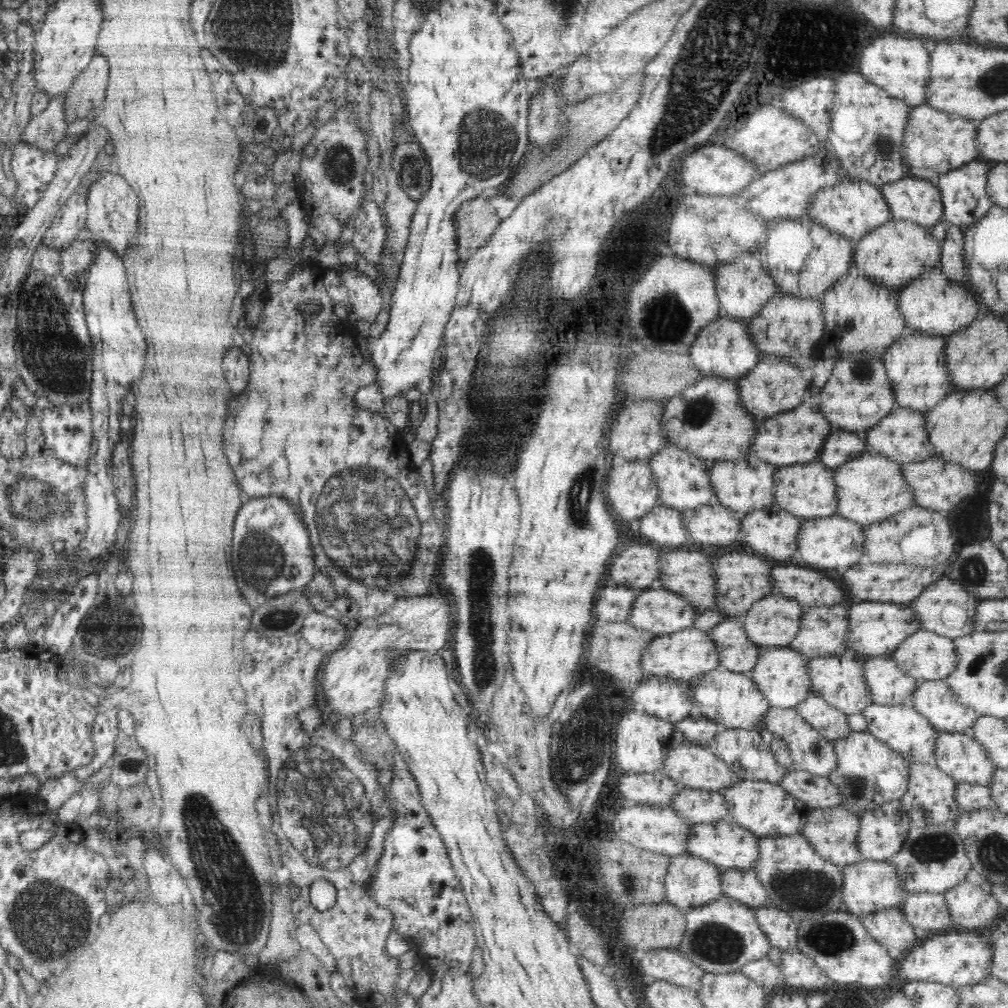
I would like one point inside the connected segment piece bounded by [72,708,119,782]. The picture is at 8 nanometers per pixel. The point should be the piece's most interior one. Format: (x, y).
(105, 729)

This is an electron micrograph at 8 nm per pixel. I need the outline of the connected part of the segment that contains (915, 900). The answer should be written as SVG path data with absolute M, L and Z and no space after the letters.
M942 893L906 894L900 909L905 914L906 921L921 936L953 928L945 895Z

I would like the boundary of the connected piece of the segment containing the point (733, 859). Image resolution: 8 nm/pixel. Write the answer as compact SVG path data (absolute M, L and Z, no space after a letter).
M725 818L714 823L694 824L687 838L686 852L714 864L720 870L751 869L760 856L759 837L746 831L730 819Z

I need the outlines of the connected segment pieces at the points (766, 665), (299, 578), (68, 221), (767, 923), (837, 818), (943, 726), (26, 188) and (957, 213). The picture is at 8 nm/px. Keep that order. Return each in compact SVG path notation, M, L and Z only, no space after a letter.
M791 647L761 648L758 660L749 674L770 707L794 709L813 691L807 662L808 659L801 652L792 650Z
M279 496L245 499L234 522L230 556L236 584L253 609L309 585L316 570L309 534L299 510Z
M92 166L74 190L74 194L60 207L52 224L46 229L41 244L58 251L68 248L86 227L87 188L104 172Z
M770 904L754 911L758 927L772 947L785 951L797 950L799 922L794 921L786 911Z
M842 804L834 808L808 809L807 813L808 820L806 820L806 826L802 828L801 835L806 837L810 847L822 859L829 861L831 864L838 865L839 868L850 864L858 864L858 862L864 860L860 852L855 848L860 828L860 815L852 815Z
M945 679L918 682L908 703L939 732L969 732L978 714L957 701Z
M25 142L12 148L10 166L17 180L16 205L25 212L44 194L57 171L59 156Z
M982 160L970 161L960 168L940 175L936 185L941 192L943 220L965 229L979 221L994 206L985 189L991 166L991 163Z

